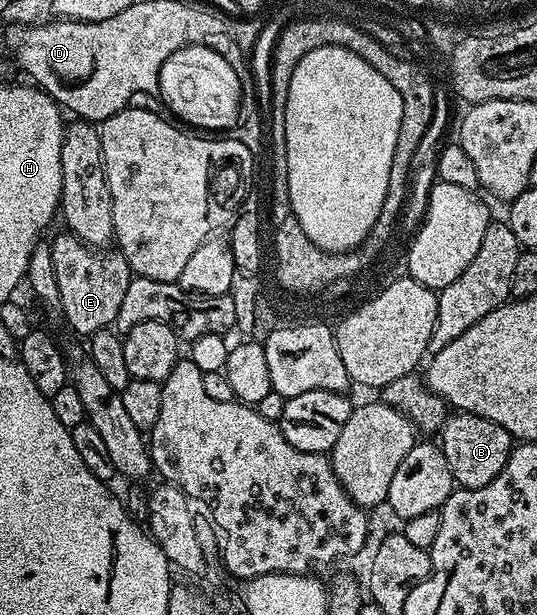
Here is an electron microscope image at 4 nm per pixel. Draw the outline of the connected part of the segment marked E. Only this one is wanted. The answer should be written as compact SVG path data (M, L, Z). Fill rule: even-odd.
M62 232L50 239L53 272L57 272L57 288L61 291L63 318L77 333L89 336L98 330L108 329L114 323L125 288L129 288L132 272L123 255L112 252L102 258L102 253L79 241L74 234Z

